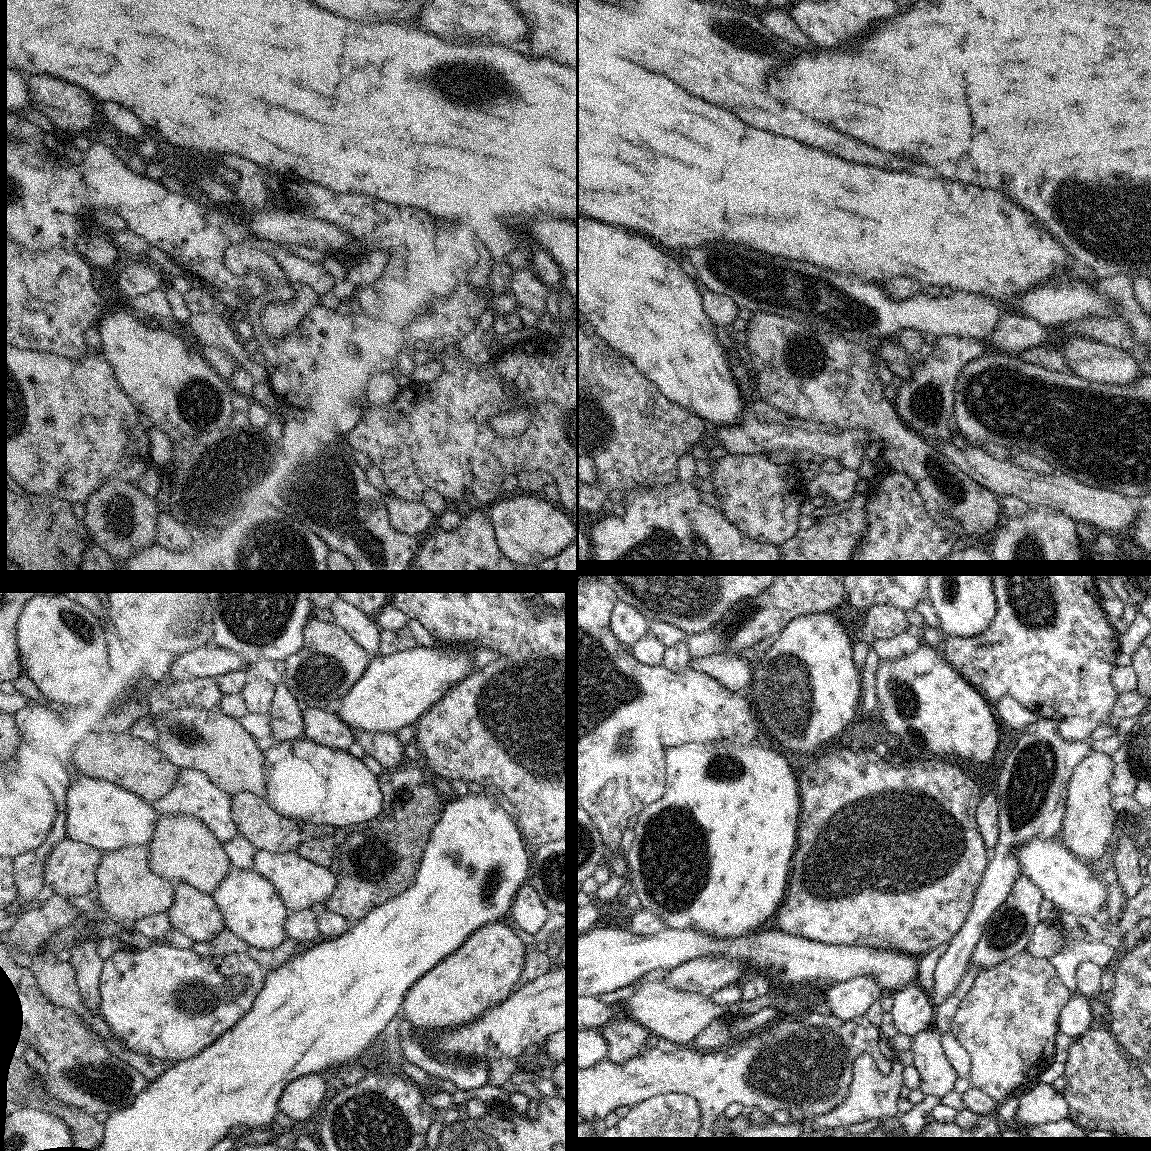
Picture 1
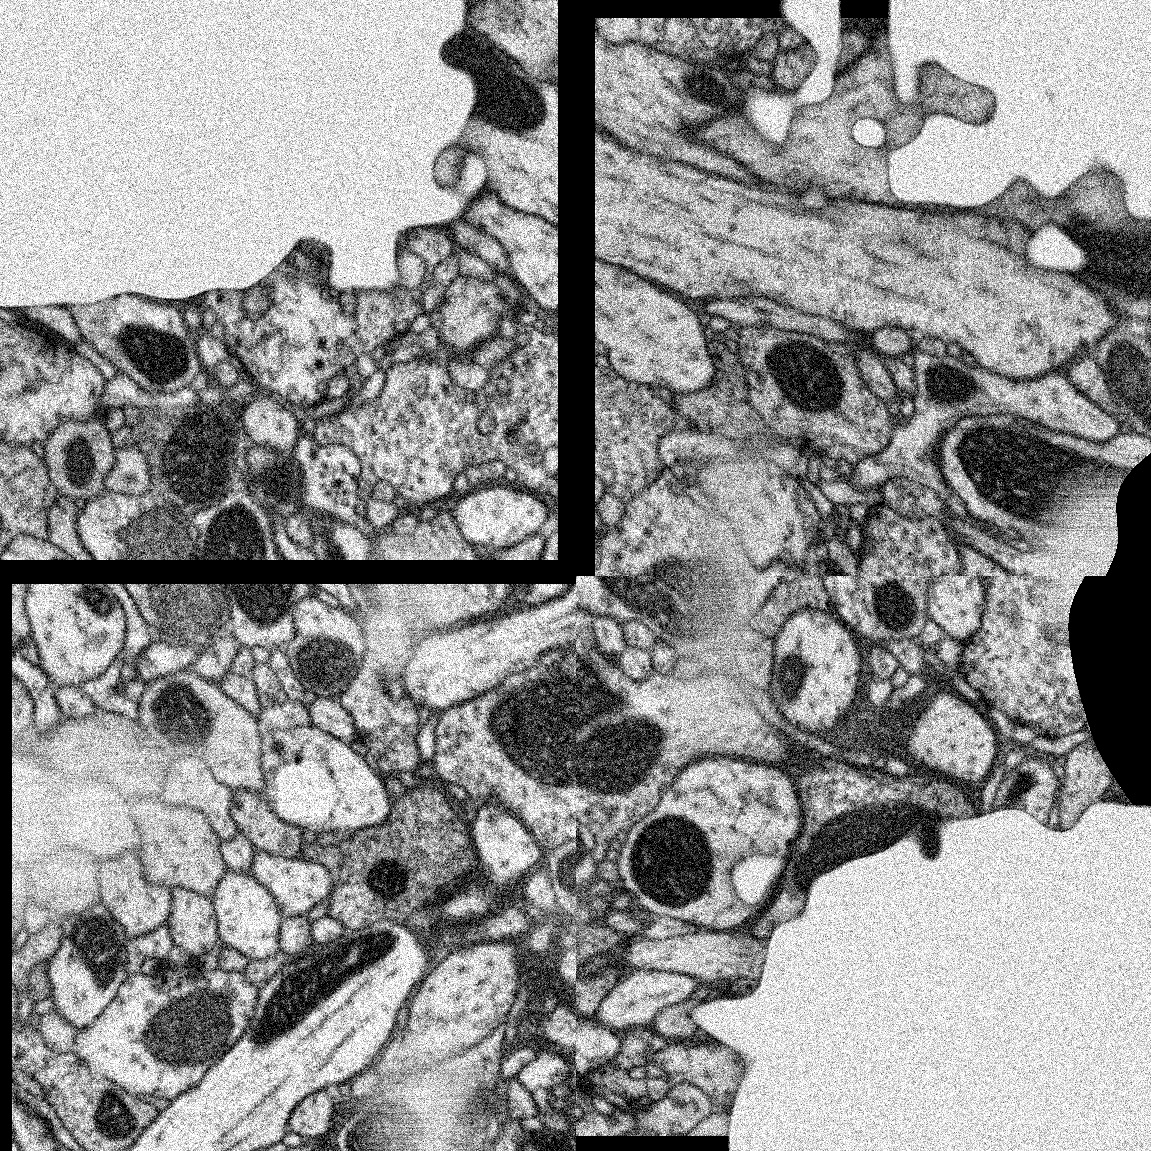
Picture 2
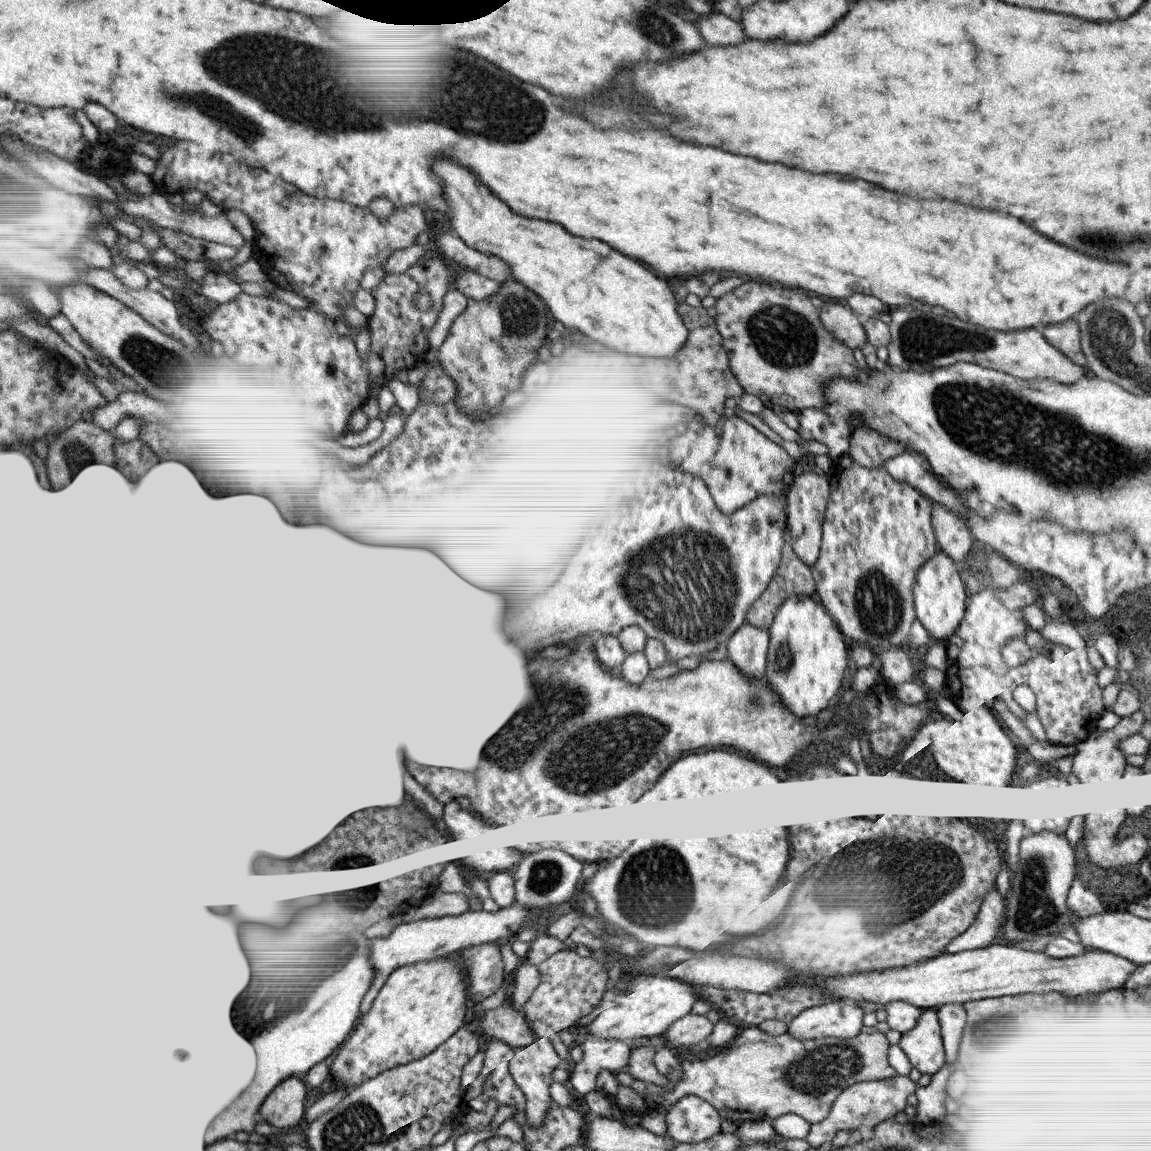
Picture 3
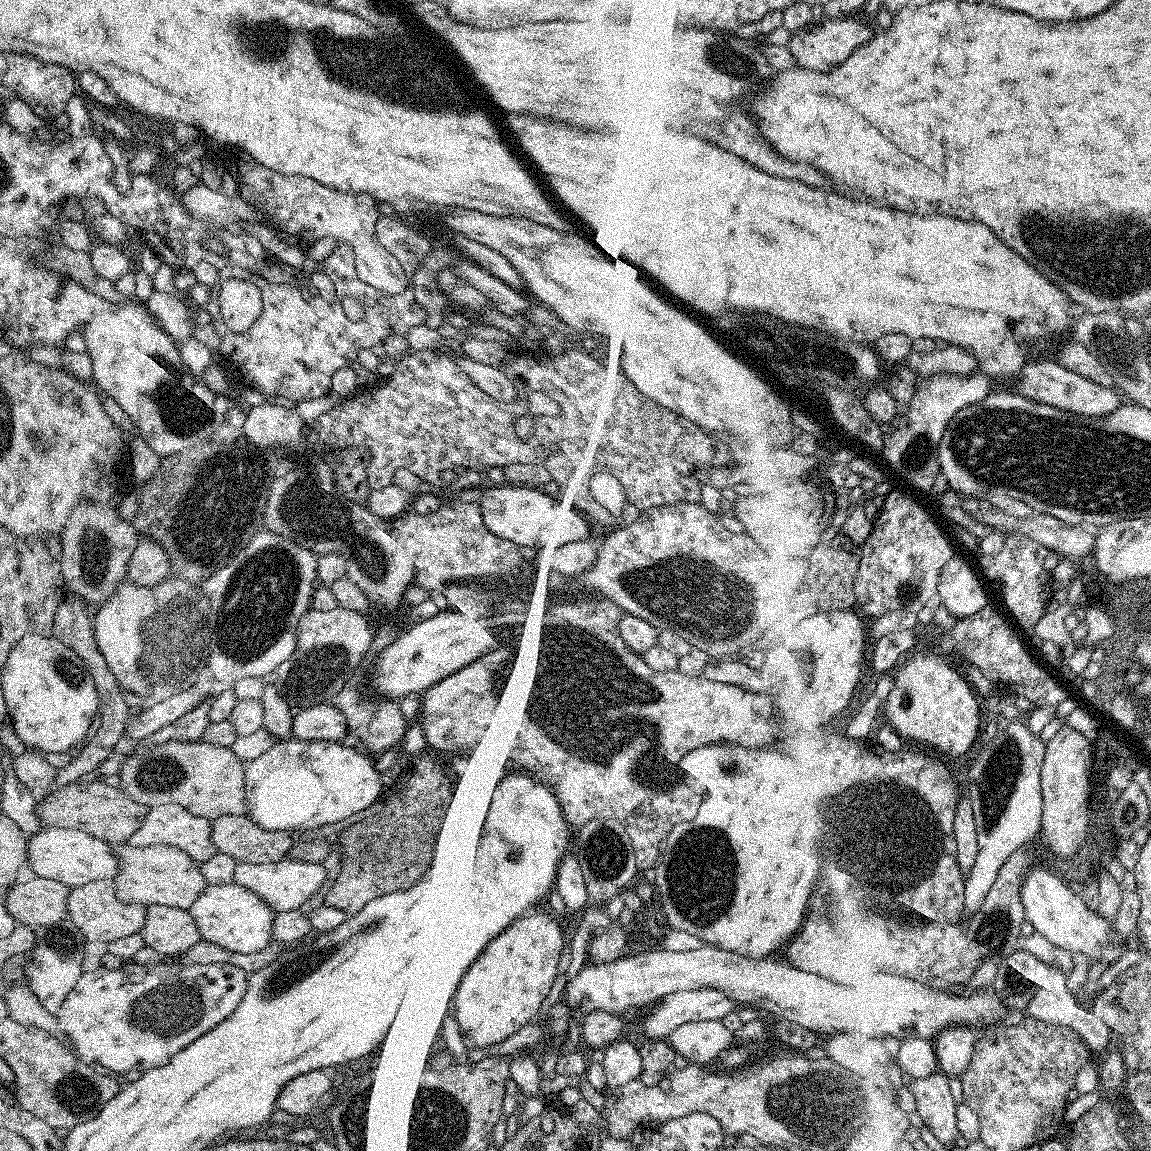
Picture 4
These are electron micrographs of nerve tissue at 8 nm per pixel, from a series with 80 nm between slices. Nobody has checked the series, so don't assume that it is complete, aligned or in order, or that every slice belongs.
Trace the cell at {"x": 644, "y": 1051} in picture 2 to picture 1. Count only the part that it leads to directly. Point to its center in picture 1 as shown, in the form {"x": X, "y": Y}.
{"x": 625, "y": 1040}

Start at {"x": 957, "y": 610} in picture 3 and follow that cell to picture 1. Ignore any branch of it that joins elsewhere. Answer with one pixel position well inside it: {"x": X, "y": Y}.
{"x": 961, "y": 590}

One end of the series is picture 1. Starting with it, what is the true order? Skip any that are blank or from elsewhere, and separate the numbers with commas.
1, 4, 2, 3

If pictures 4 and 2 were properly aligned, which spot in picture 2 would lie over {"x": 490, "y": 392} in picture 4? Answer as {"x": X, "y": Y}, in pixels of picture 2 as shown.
{"x": 464, "y": 387}

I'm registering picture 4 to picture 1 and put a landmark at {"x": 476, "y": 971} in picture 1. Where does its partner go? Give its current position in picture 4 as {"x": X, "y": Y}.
{"x": 528, "y": 956}

